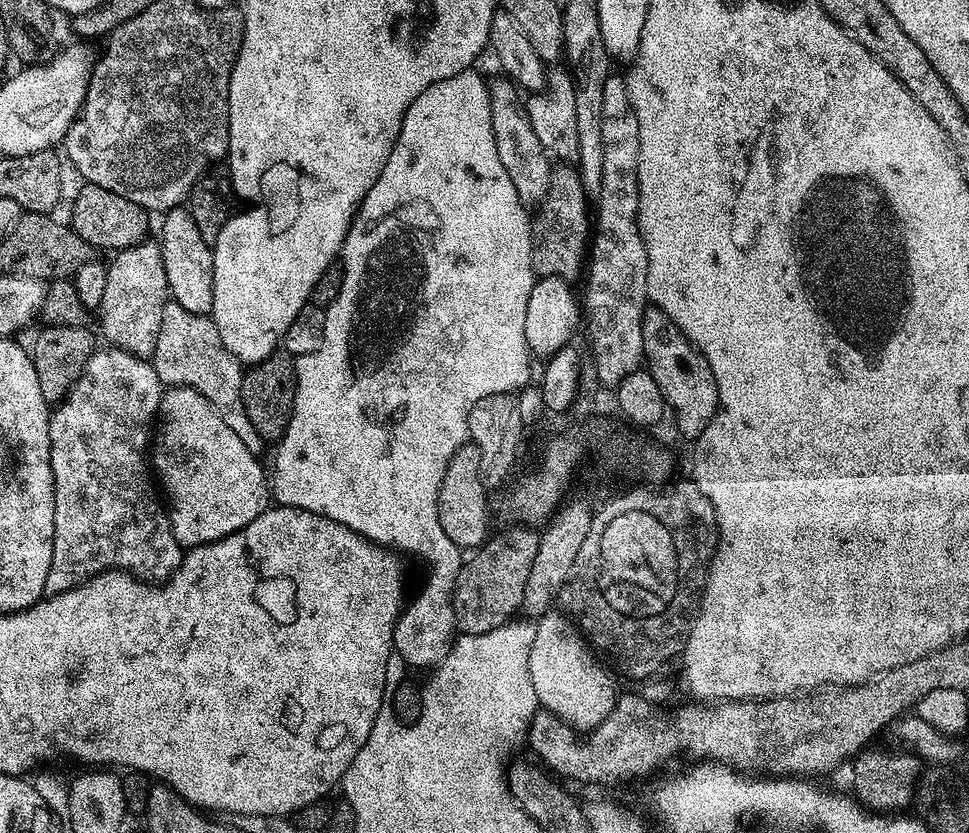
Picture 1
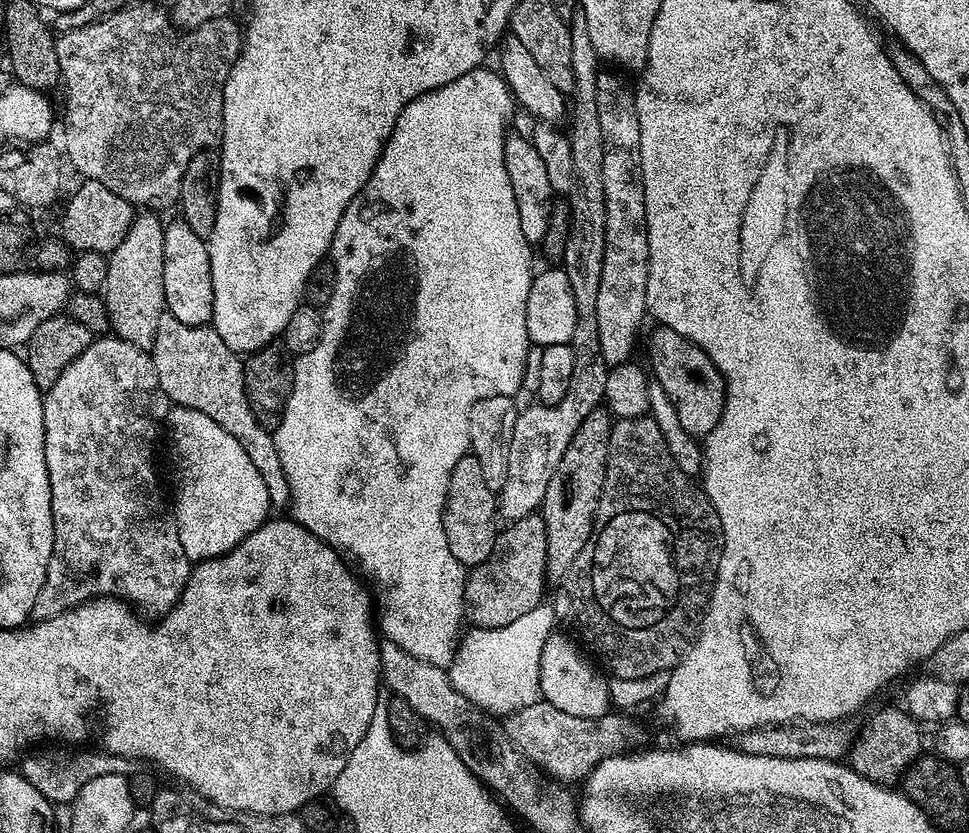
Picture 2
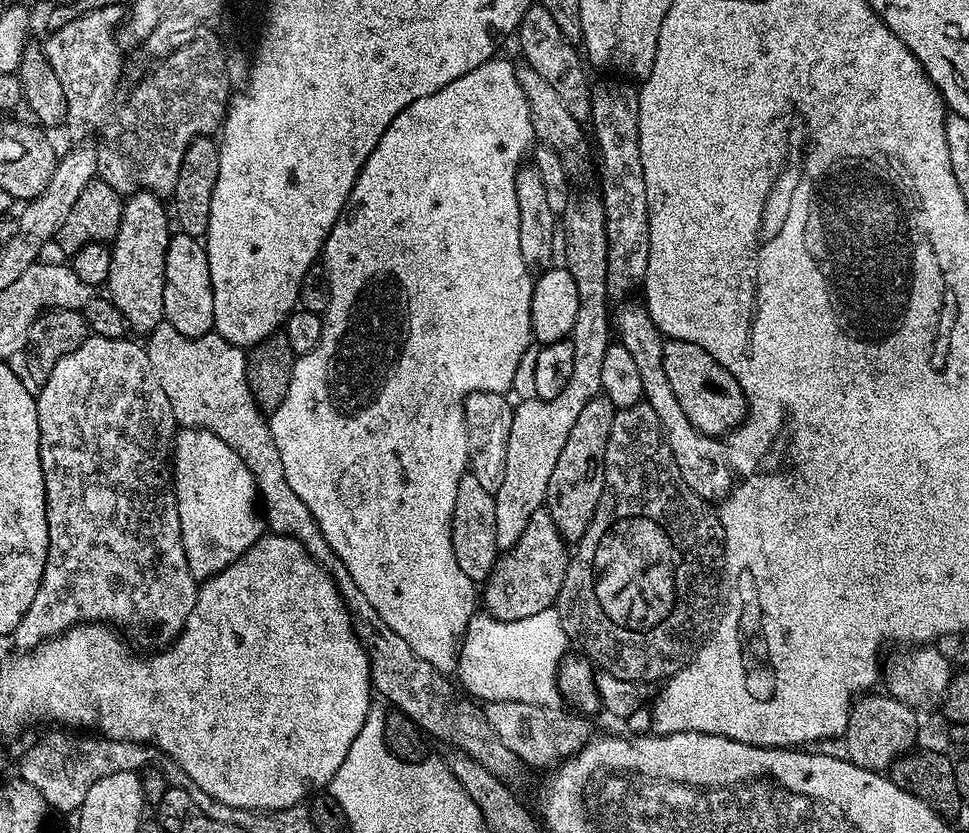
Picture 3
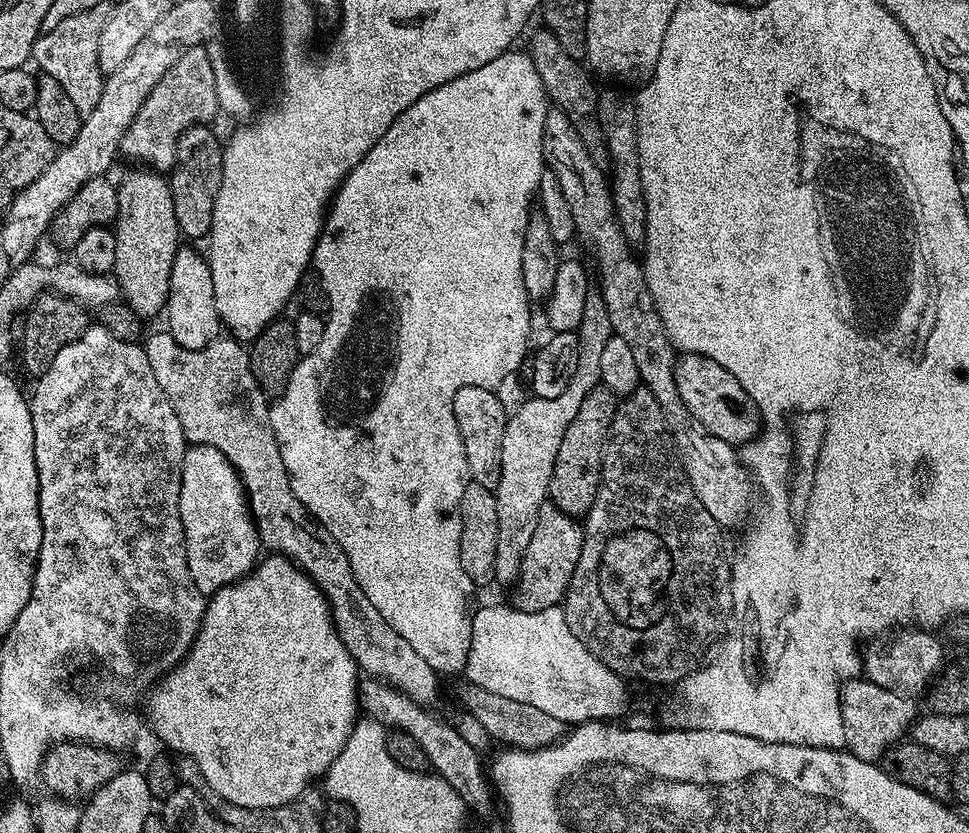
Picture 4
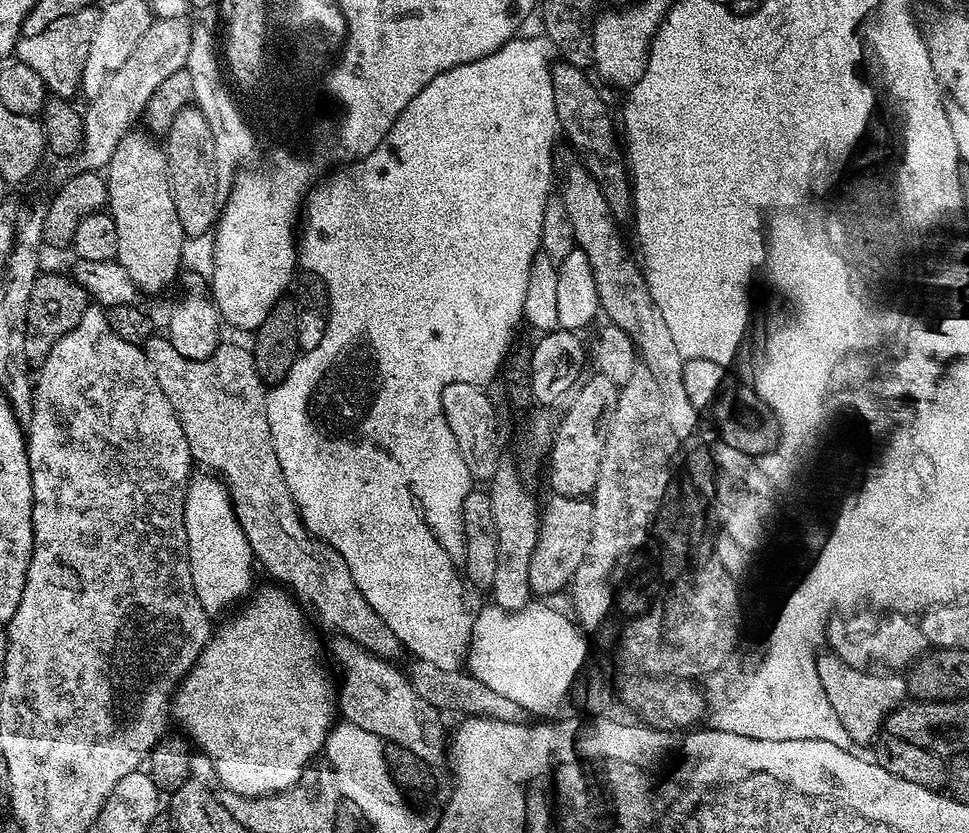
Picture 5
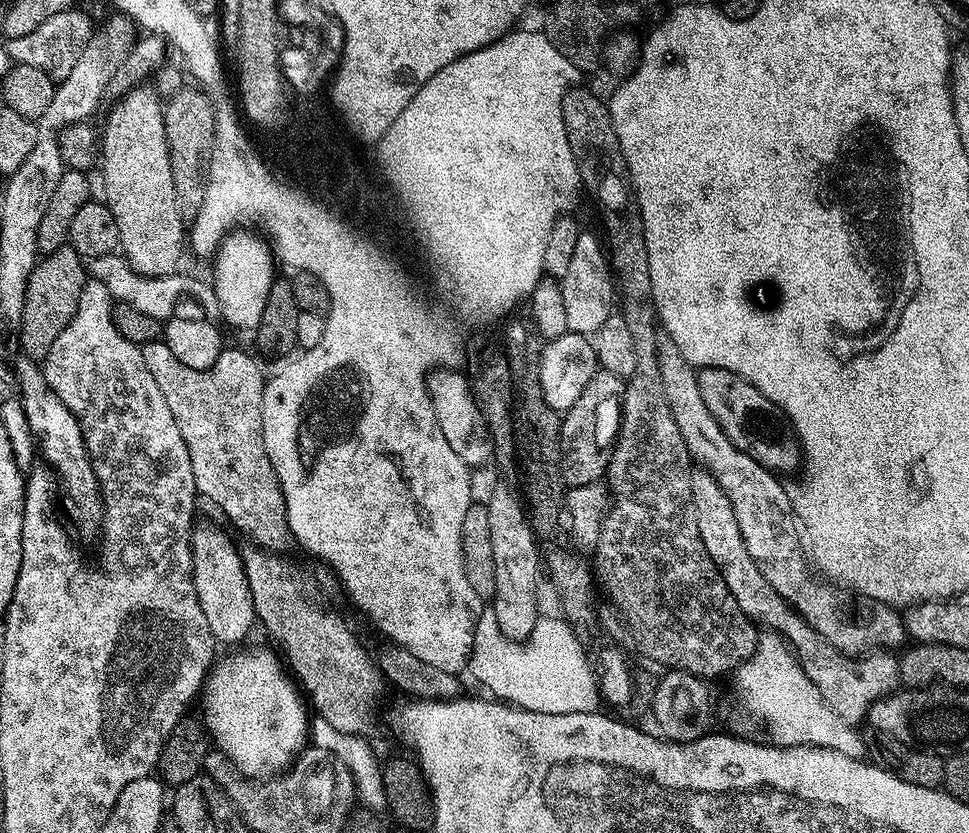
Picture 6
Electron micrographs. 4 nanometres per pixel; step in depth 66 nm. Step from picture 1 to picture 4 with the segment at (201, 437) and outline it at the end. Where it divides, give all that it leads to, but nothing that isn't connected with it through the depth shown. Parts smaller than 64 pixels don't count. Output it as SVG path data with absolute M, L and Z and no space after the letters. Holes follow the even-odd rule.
M193 444L185 451L178 510L182 514L190 578L194 578L194 586L198 586L200 592L217 592L235 580L241 580L256 567L256 554L262 550L256 521L248 509L244 483L222 450L205 444Z

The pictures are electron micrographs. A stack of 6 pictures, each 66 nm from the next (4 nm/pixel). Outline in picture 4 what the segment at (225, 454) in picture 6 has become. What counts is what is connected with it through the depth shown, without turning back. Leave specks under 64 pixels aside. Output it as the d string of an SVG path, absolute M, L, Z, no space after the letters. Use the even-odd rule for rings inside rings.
M166 330L156 332L148 341L143 341L142 347L146 358L150 358L150 370L154 370L154 378L158 378L158 386L170 398L170 406L174 406L174 414L178 414L178 422L182 422L184 439L189 445L205 444L214 446L226 454L226 458L234 466L234 470L244 483L244 494L248 497L248 509L252 511L252 519L256 521L256 532L260 536L261 545L269 553L279 554L292 561L320 588L326 598L328 608L332 611L332 621L336 627L338 638L350 650L356 660L357 669L365 677L384 681L391 688L405 692L416 704L432 706L436 700L436 691L440 684L438 674L410 647L410 642L378 614L377 608L362 594L354 574L350 570L350 562L334 542L334 538L308 512L308 508L290 490L290 478L286 474L286 462L282 462L280 447L272 429L272 413L269 397L258 386L252 373L250 352L241 341L235 338L217 338L211 340L202 350L186 350L186 346L178 346L174 338Z

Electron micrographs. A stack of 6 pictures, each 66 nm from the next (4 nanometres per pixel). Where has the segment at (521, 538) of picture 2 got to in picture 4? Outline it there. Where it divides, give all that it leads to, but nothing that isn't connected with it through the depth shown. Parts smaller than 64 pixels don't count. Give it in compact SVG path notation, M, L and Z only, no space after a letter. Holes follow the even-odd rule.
M545 502L538 510L538 522L534 526L534 538L526 546L526 554L520 563L520 573L511 589L511 603L523 612L537 612L555 608L568 593L578 558L582 554L584 529L581 521L575 516L566 514L550 502Z

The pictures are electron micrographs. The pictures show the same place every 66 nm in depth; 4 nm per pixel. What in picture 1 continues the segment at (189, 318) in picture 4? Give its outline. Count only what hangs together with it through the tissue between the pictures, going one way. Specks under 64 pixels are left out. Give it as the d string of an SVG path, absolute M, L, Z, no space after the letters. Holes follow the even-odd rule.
M187 207L169 208L163 213L160 224L158 243L162 250L162 262L166 266L166 282L168 295L182 310L190 310L190 314L207 316L214 306L214 270L212 269L213 245L202 238L198 226L194 226L194 218Z

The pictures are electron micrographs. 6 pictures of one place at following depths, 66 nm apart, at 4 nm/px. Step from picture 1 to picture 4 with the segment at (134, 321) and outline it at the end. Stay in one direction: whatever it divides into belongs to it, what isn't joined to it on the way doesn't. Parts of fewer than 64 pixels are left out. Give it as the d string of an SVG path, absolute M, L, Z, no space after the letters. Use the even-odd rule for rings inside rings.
M136 166L133 172L125 174L116 184L116 197L118 198L118 210L116 211L116 219L114 221L114 231L116 233L116 249L114 250L114 275L116 283L120 286L120 295L123 303L130 306L130 310L134 310L134 314L138 314L142 318L148 316L156 316L165 311L168 302L168 291L170 290L170 270L174 266L174 254L182 246L182 237L180 235L180 227L178 226L178 218L174 218L174 202L172 201L172 189L169 181L165 179L161 173L155 170L149 170L144 166Z

